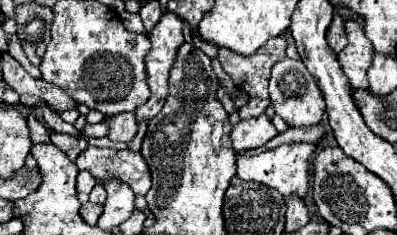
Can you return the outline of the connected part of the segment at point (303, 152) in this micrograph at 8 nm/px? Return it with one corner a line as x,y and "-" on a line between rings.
288,143
254,157
238,157
238,177
244,181
260,181
280,191
284,197
300,197
302,201
306,201
308,177
310,177
310,165
314,153
316,153
316,145
312,143

